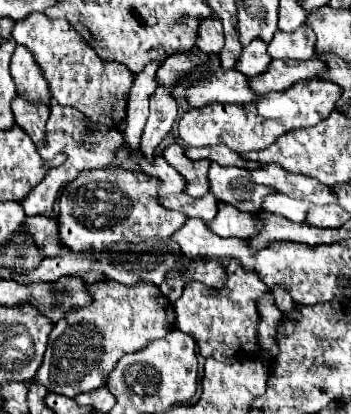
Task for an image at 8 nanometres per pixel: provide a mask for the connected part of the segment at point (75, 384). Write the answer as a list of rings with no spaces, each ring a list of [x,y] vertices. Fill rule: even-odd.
[[[103,278],[89,284],[87,292],[93,302],[83,308],[71,308],[53,326],[47,342],[47,354],[35,376],[35,380],[47,386],[47,390],[69,398],[103,386],[123,354],[137,352],[147,346],[147,342],[165,338],[167,332],[173,330],[175,322],[173,304],[163,298],[161,290],[153,282],[141,280],[125,286],[111,278]]]

